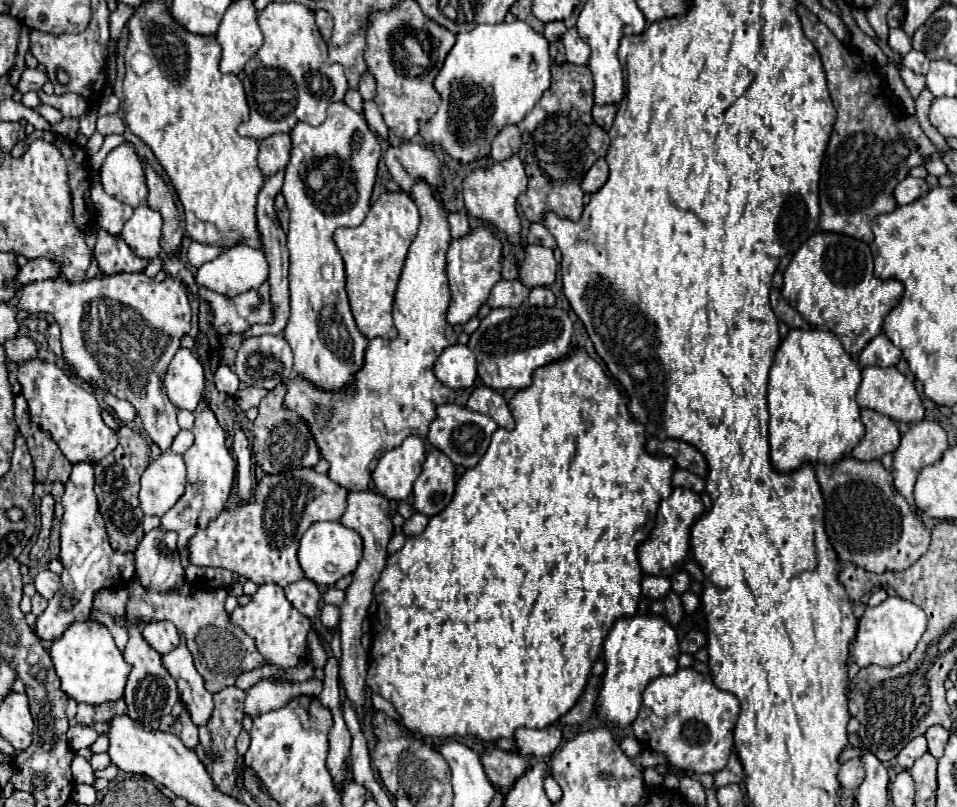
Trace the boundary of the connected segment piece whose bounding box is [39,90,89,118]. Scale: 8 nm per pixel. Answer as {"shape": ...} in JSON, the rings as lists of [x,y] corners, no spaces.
{"shape":[[[39,90],[39,98],[43,104],[53,106],[57,110],[61,110],[61,114],[65,118],[79,118],[81,114],[89,112],[89,102],[81,100],[81,96],[73,96],[73,94],[65,94],[65,96],[47,96],[43,90]]]}

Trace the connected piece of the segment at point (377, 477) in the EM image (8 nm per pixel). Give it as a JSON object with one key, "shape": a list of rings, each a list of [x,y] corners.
{"shape":[[[407,436],[401,446],[385,452],[373,470],[373,488],[389,500],[401,502],[409,498],[413,482],[421,474],[425,460],[425,444],[419,436]]]}

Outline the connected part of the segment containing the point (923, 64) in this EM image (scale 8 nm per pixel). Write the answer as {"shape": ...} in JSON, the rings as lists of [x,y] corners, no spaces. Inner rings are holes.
{"shape":[[[911,50],[909,54],[903,56],[903,66],[913,70],[915,74],[925,74],[929,70],[929,60],[923,52],[917,52],[917,50]]]}

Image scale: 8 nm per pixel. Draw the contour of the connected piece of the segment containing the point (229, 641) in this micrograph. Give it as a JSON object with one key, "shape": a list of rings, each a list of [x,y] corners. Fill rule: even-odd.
{"shape":[[[133,580],[129,586],[129,604],[127,612],[131,618],[141,618],[145,622],[149,620],[169,620],[177,626],[177,630],[185,636],[187,648],[193,654],[193,662],[197,672],[207,682],[207,690],[211,694],[221,692],[227,686],[235,686],[235,680],[249,670],[265,666],[265,658],[255,646],[255,640],[247,636],[237,624],[229,620],[229,614],[223,610],[223,598],[227,596],[227,590],[199,590],[191,596],[181,596],[177,592],[157,594],[145,590],[137,580]]]}

